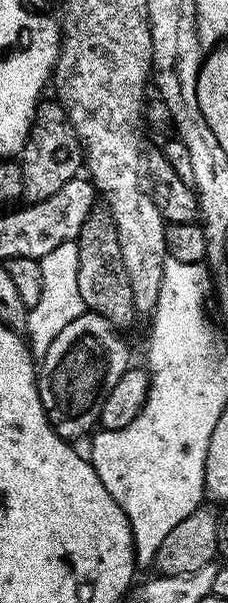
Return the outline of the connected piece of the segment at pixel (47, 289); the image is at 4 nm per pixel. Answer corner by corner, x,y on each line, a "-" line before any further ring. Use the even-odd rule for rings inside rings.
78,242
58,245
46,257
40,260
42,269
42,297
38,297
38,305
34,305
26,315
26,342
33,356
42,357
54,337
74,321
74,317
84,314
86,308
82,301
82,293
78,293

